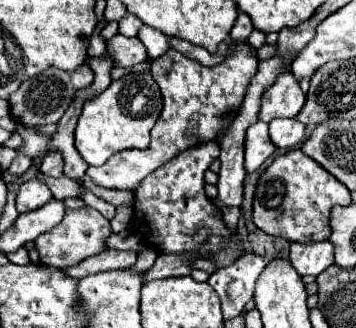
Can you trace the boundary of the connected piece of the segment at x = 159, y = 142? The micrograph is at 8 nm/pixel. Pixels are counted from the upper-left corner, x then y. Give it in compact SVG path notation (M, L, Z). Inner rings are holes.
M233 40L233 50L225 56L225 62L217 66L201 66L191 58L185 58L181 52L169 48L169 54L153 60L151 72L159 90L163 94L163 112L153 126L149 150L123 150L121 154L113 154L103 166L89 166L87 176L103 188L117 188L117 190L135 190L139 182L175 158L179 152L197 146L199 142L213 140L213 136L221 130L221 116L227 110L235 110L245 96L245 90L257 72L257 58L249 54L249 44L241 40Z

